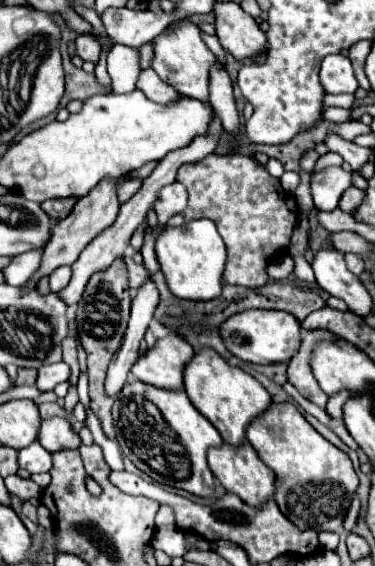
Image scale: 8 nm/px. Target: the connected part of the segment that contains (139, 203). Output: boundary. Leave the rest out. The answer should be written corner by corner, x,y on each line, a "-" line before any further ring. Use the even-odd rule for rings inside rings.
214,113
214,115
212,115
212,123
208,125
208,133
206,133
206,135
194,137
186,147
168,153
168,155
156,165
156,169
152,171
152,175
146,177
146,179
142,181
140,191
138,191
130,201
126,201
126,203
120,205
120,211
118,211
116,221
114,221
108,229
100,231
100,233
84,247
84,251
80,253
80,257
72,263
72,279
70,279
68,287
60,291
60,297
64,299
66,305
74,305
74,303
80,301
82,291
84,291
84,287
86,287
86,283
88,283
88,277
90,277
92,273
96,273
96,269
106,269
116,257
122,257
122,255
124,255
124,251
126,251
126,247
128,247
128,243
130,243
132,233
134,233
134,231
138,229
138,225
146,219
146,213
148,213
148,209
154,205
154,201
156,201
156,197
158,197
158,191
160,191
164,185
170,185
170,183
176,181
176,173
178,173
180,165
184,165
184,163
194,163
194,161
200,161
202,157
210,155
210,153
216,149
218,139
220,139
222,133
224,133
222,121
220,121
220,117

